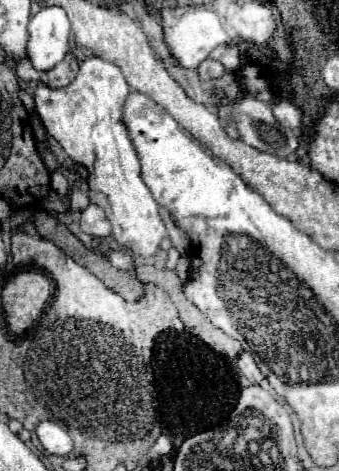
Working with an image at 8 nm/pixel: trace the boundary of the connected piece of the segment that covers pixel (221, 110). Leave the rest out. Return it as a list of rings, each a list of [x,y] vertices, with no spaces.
[[[245,96],[241,102],[235,100],[233,104],[223,100],[221,106],[217,108],[217,116],[221,120],[237,122],[241,140],[245,144],[261,150],[261,152],[267,152],[267,154],[273,154],[273,156],[279,156],[279,158],[289,158],[293,154],[297,154],[297,150],[299,150],[299,136],[289,128],[281,128],[281,124],[277,124],[277,120],[273,120],[271,108],[267,104],[251,98],[251,96]]]

